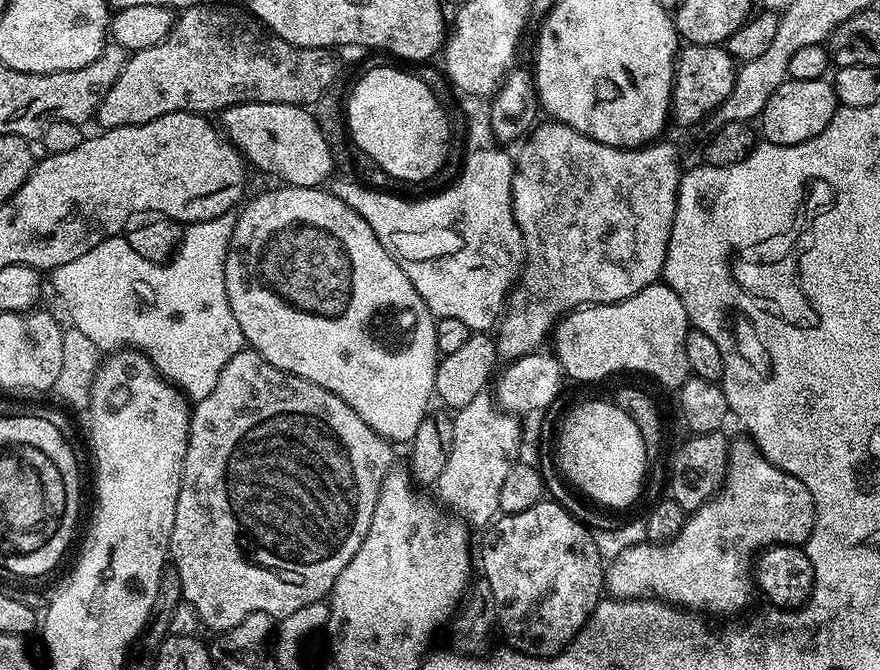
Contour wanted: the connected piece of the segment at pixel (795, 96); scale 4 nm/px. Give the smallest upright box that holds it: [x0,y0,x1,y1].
[758,79,838,146]

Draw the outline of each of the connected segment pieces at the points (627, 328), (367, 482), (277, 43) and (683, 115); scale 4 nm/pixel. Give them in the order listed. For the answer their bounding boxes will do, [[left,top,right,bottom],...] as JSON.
[[550,282,690,390],[170,350,394,630],[94,2,340,129],[671,44,737,128]]

